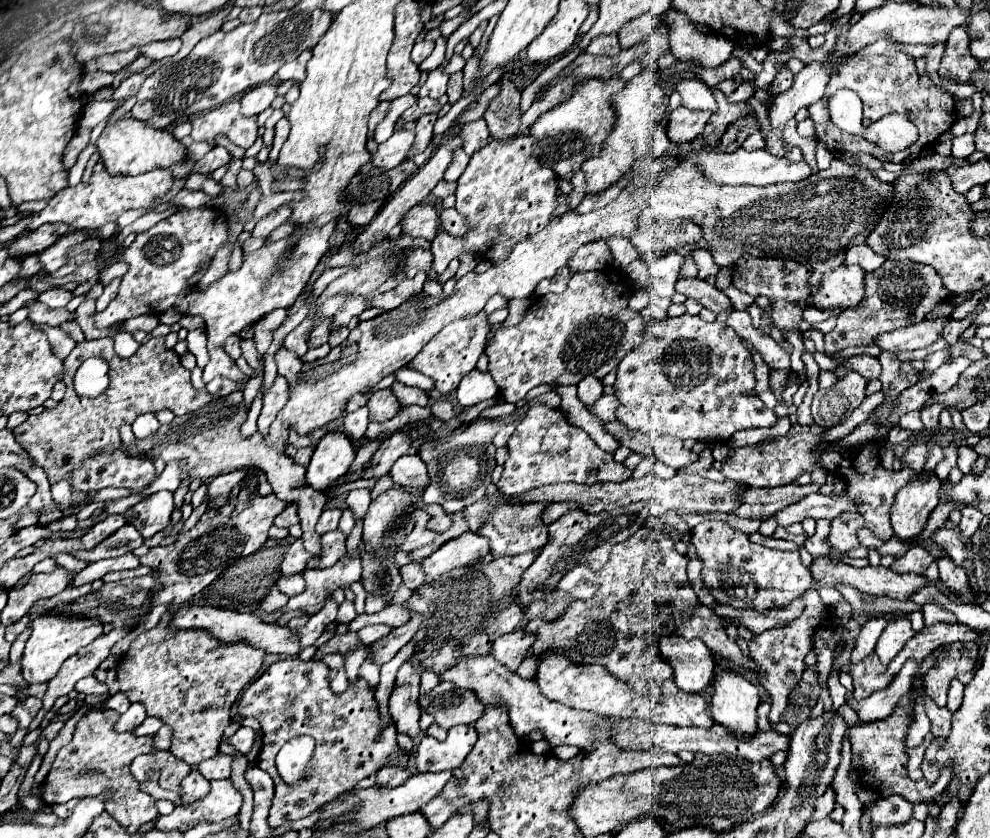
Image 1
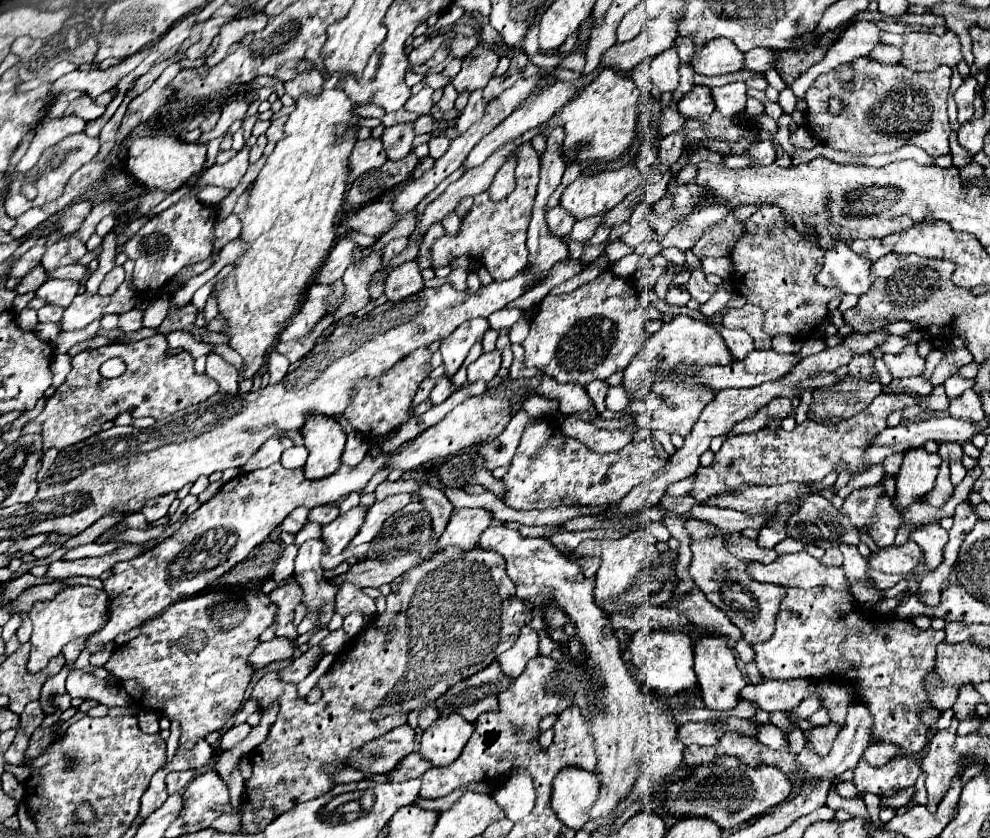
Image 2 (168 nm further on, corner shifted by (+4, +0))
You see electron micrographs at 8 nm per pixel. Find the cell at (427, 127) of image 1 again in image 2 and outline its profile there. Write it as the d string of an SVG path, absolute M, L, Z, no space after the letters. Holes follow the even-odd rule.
M402 123L402 125L394 125L384 129L380 141L384 145L386 151L386 159L398 161L402 157L406 157L412 151L412 141L414 141L416 133L412 123Z

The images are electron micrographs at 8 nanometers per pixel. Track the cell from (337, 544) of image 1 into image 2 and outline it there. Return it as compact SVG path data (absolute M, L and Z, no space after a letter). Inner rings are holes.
M356 505L348 513L338 515L336 521L332 521L332 523L322 527L322 531L324 531L322 541L328 543L330 555L338 555L338 553L342 553L350 545L350 541L358 535L358 531L360 531L360 527L364 523L366 511L368 511L366 507Z

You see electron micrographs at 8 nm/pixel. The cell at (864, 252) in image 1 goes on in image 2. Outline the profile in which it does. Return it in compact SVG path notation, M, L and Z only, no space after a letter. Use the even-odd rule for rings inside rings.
M870 237L870 239L856 239L856 241L850 243L850 247L854 249L854 253L864 253L872 261L878 261L882 255L886 255L886 253L892 251L892 247L882 245L882 241L874 239L874 237Z

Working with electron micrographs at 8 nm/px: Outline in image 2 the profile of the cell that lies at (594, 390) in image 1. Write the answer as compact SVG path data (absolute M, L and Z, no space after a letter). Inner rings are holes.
M592 381L586 385L586 391L596 407L598 413L604 413L606 411L606 395L608 395L608 389L610 385L606 381Z

